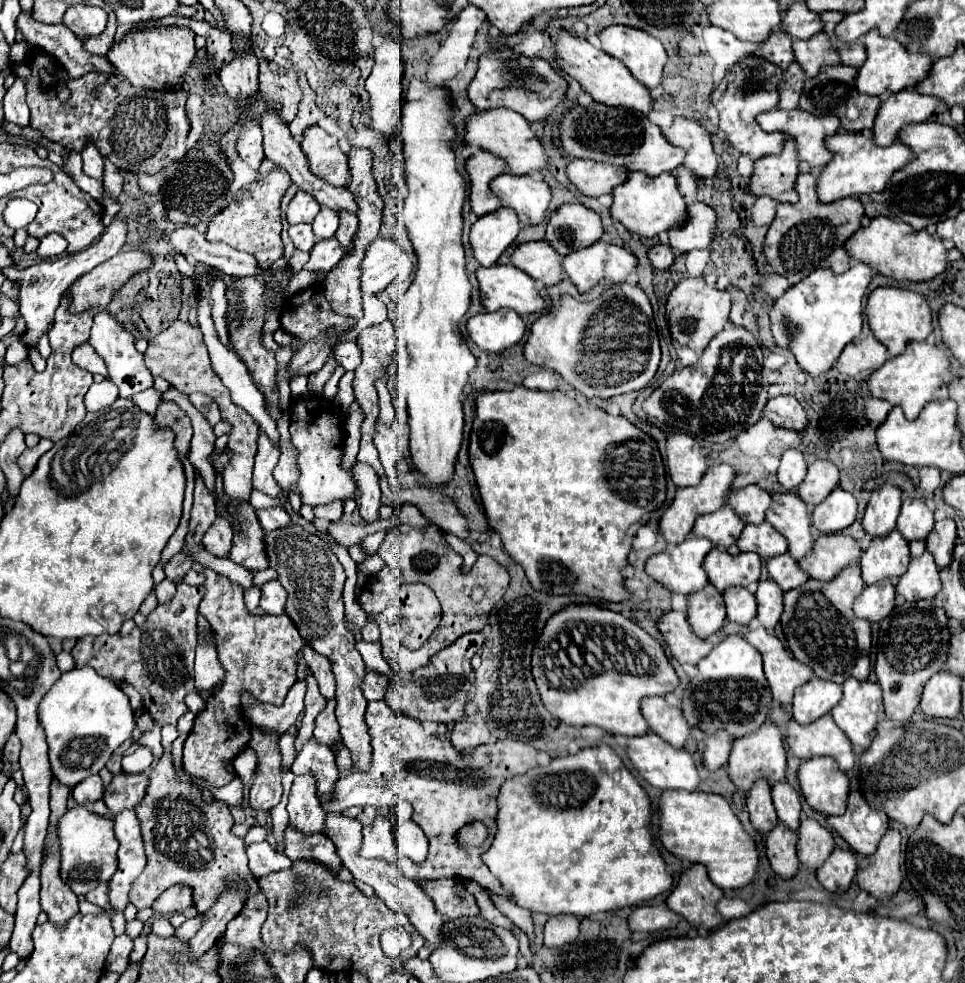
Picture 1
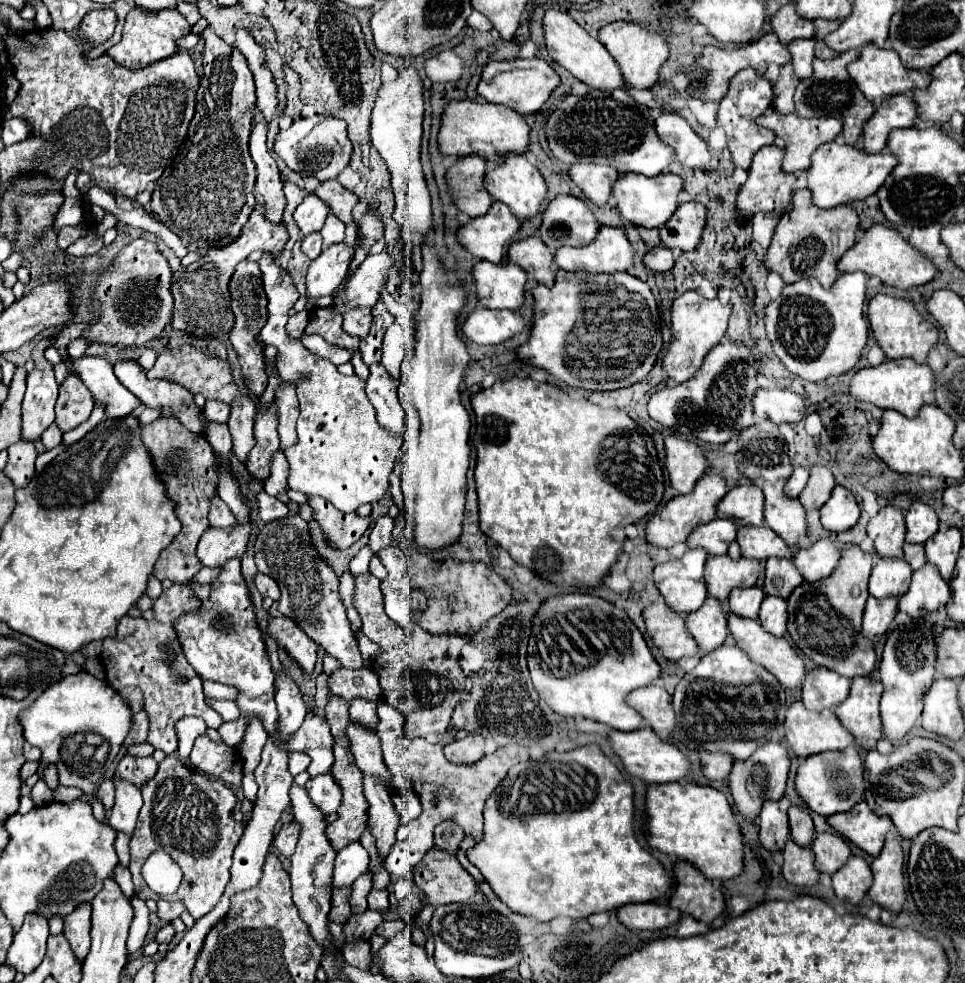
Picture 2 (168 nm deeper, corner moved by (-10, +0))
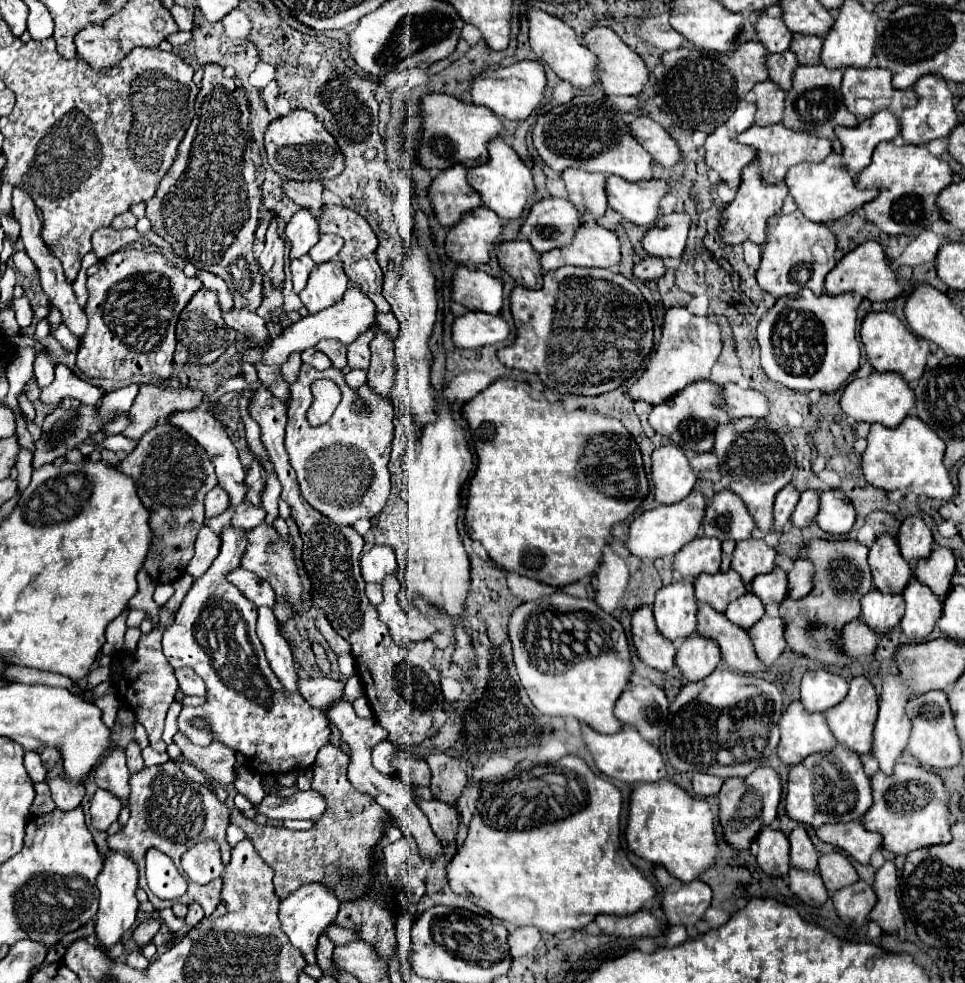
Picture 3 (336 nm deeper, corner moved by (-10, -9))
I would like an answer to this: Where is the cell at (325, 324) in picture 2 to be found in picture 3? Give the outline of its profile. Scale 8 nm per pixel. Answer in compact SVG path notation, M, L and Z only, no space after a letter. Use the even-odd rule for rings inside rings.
M319 341L317 349L331 359L335 369L343 369L347 365L347 347L339 341Z

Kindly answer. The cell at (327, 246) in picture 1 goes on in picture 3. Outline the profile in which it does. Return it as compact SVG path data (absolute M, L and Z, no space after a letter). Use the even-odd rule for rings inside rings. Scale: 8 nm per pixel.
M331 259L313 269L309 283L299 293L299 297L309 313L319 313L341 301L347 287L349 281L347 275L343 273L343 265L339 265L337 259Z

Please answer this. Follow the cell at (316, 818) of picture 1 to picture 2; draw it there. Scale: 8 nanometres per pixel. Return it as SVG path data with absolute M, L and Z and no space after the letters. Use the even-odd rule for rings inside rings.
M299 786L291 788L291 806L295 812L295 820L301 826L299 842L297 842L295 854L291 856L291 870L289 870L293 900L295 900L295 906L299 908L299 916L309 926L311 936L315 936L315 940L319 940L327 952L327 950L333 950L331 938L327 934L327 914L331 908L331 878L333 878L331 874L333 874L337 850L327 838L329 824L325 822L325 814L311 802L305 788L299 788Z

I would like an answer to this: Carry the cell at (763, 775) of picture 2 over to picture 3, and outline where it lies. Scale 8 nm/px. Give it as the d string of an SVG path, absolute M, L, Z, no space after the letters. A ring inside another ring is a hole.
M763 765L755 769L747 779L727 779L719 791L719 823L723 827L723 839L737 851L749 849L763 825L769 825L777 817L777 805L781 799L779 775Z

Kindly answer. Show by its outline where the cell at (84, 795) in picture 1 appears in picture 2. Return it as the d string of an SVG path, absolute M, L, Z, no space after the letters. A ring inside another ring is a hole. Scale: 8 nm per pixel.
M103 780L99 784L97 798L103 802L105 808L111 808L113 806L113 798L115 798L115 784L113 784L113 780Z

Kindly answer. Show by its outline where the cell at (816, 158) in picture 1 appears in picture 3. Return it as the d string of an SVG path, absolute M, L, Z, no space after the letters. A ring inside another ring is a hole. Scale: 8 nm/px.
M781 123L779 125L767 125L767 127L761 127L761 125L751 125L747 131L739 133L739 137L735 137L735 141L743 143L743 145L749 145L755 149L755 161L759 163L759 169L761 169L761 177L763 181L767 181L769 185L775 185L775 183L781 183L787 169L795 163L821 163L831 151L831 141L827 139L819 139L819 137L813 137L809 133L799 133L799 131L791 131L791 129L785 129Z

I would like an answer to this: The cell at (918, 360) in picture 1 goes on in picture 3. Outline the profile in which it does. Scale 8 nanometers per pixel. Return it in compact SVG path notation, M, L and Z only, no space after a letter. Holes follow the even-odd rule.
M871 373L865 379L853 379L843 389L839 405L841 405L841 411L855 421L881 423L885 427L895 427L915 407L915 397L907 381L903 381L903 377L899 377L897 373Z

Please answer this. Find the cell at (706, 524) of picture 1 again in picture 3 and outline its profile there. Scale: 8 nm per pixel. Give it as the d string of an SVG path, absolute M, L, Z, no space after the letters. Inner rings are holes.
M695 537L689 541L673 561L673 569L683 579L693 579L701 573L715 573L721 565L721 541L709 537Z

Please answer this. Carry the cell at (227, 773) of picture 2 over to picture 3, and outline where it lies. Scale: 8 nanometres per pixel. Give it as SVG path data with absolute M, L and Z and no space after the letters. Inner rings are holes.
M181 733L173 735L173 743L181 749L181 755L197 767L201 773L205 773L209 779L217 781L219 785L229 785L235 779L235 751L219 741L213 741L209 747L197 747Z

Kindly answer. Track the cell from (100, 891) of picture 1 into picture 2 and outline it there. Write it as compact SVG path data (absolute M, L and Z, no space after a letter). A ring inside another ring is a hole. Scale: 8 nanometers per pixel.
M119 832L115 848L117 848L117 856L119 856L121 868L129 868L129 836L125 836L125 834Z

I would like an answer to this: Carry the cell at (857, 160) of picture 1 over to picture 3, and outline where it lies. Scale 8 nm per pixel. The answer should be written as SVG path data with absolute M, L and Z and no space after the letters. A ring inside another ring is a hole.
M827 163L793 165L785 175L785 185L789 187L789 195L795 199L797 209L813 223L837 221L877 197L877 191L855 189L855 175L851 175L847 169L843 169L841 165L827 165Z

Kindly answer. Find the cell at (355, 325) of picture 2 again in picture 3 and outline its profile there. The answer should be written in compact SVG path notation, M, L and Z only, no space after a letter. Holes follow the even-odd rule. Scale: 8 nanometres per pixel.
M371 331L363 333L359 341L347 347L347 359L351 369L365 369L365 371L369 369L369 339L371 339Z

